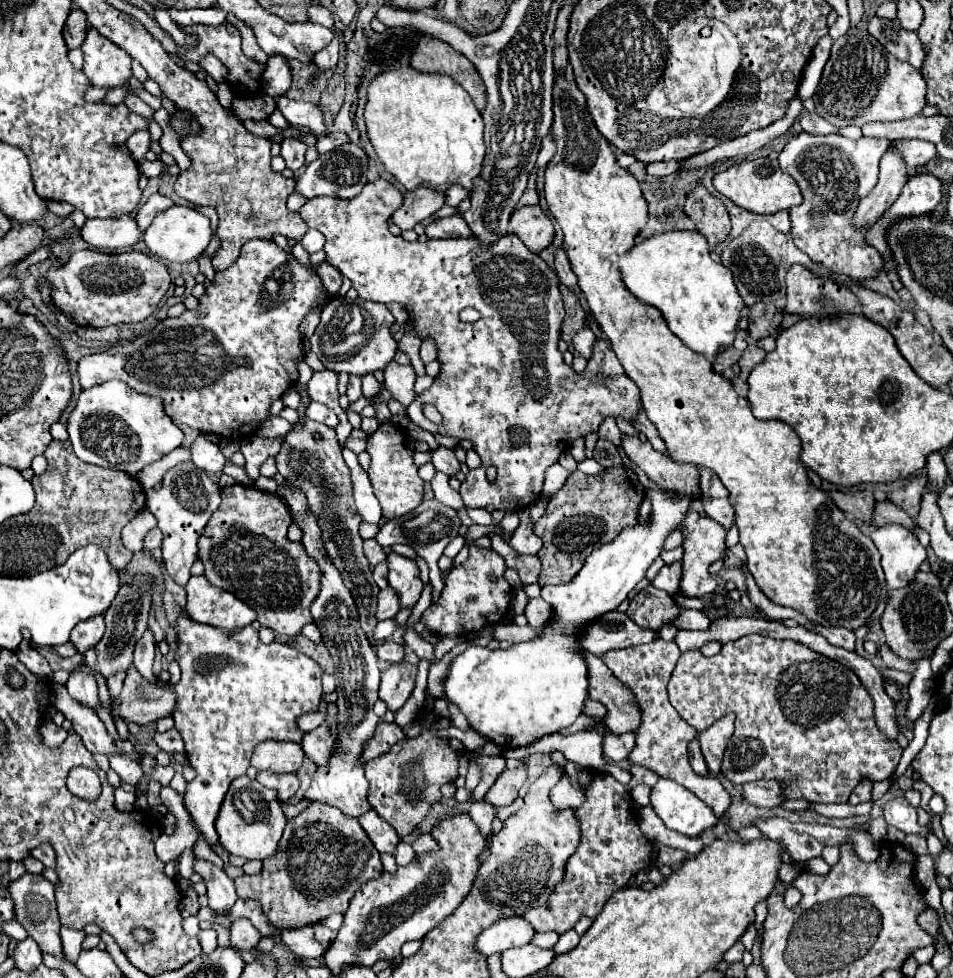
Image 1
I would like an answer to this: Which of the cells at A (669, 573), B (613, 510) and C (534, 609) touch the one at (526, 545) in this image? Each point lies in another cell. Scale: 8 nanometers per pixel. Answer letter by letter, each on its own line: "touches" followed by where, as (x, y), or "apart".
A: apart
B: touches (537, 536)
C: apart

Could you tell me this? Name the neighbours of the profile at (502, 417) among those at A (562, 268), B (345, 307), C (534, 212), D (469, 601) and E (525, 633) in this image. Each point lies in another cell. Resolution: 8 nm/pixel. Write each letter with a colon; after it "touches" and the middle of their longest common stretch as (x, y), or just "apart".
A: touches (557, 276)
B: touches (371, 300)
C: touches (523, 242)
D: apart
E: apart

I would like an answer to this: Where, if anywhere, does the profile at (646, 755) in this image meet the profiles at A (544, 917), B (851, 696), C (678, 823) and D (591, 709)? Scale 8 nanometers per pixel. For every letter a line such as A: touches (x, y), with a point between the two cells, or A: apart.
A: touches (648, 769)
B: touches (671, 703)
C: touches (693, 794)
D: apart

